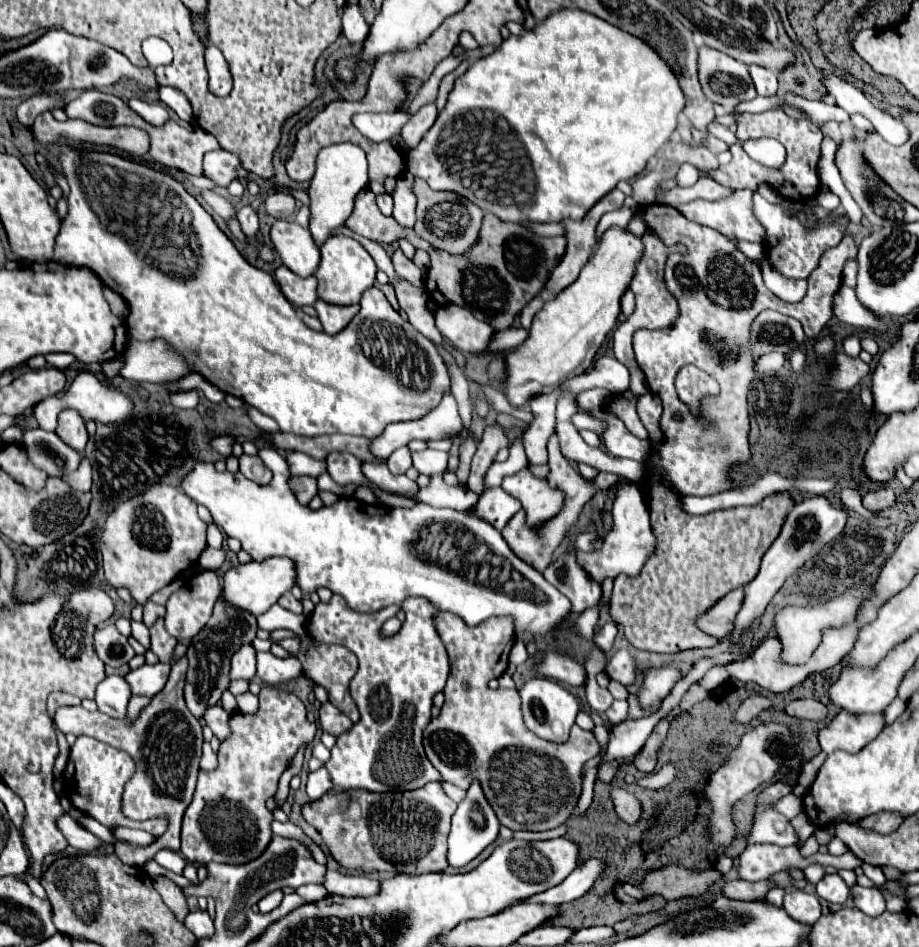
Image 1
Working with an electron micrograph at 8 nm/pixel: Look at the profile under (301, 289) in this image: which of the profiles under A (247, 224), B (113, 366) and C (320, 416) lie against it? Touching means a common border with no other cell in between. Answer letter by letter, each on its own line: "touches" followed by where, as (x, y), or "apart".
A: apart
B: apart
C: touches (283, 293)

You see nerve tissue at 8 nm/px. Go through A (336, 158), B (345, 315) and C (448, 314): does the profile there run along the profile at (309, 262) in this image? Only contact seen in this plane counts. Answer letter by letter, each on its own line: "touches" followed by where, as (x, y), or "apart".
A: touches (312, 237)
B: apart
C: apart

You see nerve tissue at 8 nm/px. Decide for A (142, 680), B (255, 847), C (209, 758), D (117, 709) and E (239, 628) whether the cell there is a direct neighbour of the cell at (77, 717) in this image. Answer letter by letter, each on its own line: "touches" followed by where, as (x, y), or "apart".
A: touches (164, 685)
B: touches (185, 810)
C: touches (200, 756)
D: touches (109, 715)
E: touches (183, 688)

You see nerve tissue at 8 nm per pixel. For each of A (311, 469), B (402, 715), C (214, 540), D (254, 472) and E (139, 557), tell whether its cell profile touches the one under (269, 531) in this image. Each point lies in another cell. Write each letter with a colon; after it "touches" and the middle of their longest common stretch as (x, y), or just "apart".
A: touches (288, 466)
B: touches (360, 611)
C: touches (219, 528)
D: touches (256, 481)
E: touches (187, 496)

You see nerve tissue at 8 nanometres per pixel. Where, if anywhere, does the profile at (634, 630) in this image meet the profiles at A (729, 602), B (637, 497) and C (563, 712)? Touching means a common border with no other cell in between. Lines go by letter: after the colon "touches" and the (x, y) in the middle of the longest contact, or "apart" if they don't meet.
A: touches (707, 610)
B: touches (652, 533)
C: apart

